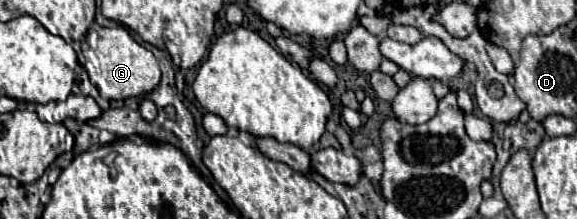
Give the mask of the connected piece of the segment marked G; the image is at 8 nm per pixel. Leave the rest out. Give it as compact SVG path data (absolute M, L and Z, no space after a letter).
M92 25L82 41L82 54L85 58L84 68L90 81L98 87L102 99L126 99L148 95L160 83L160 67L156 57L136 43L124 27L100 27Z

